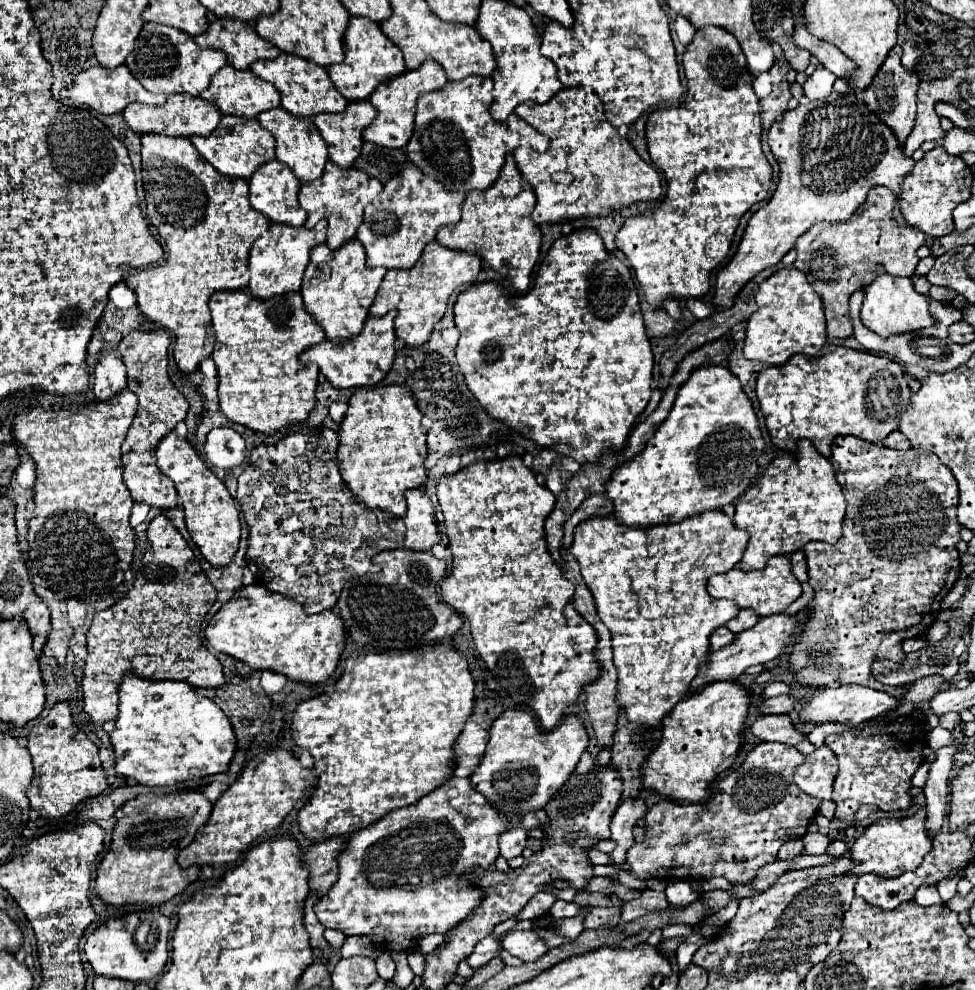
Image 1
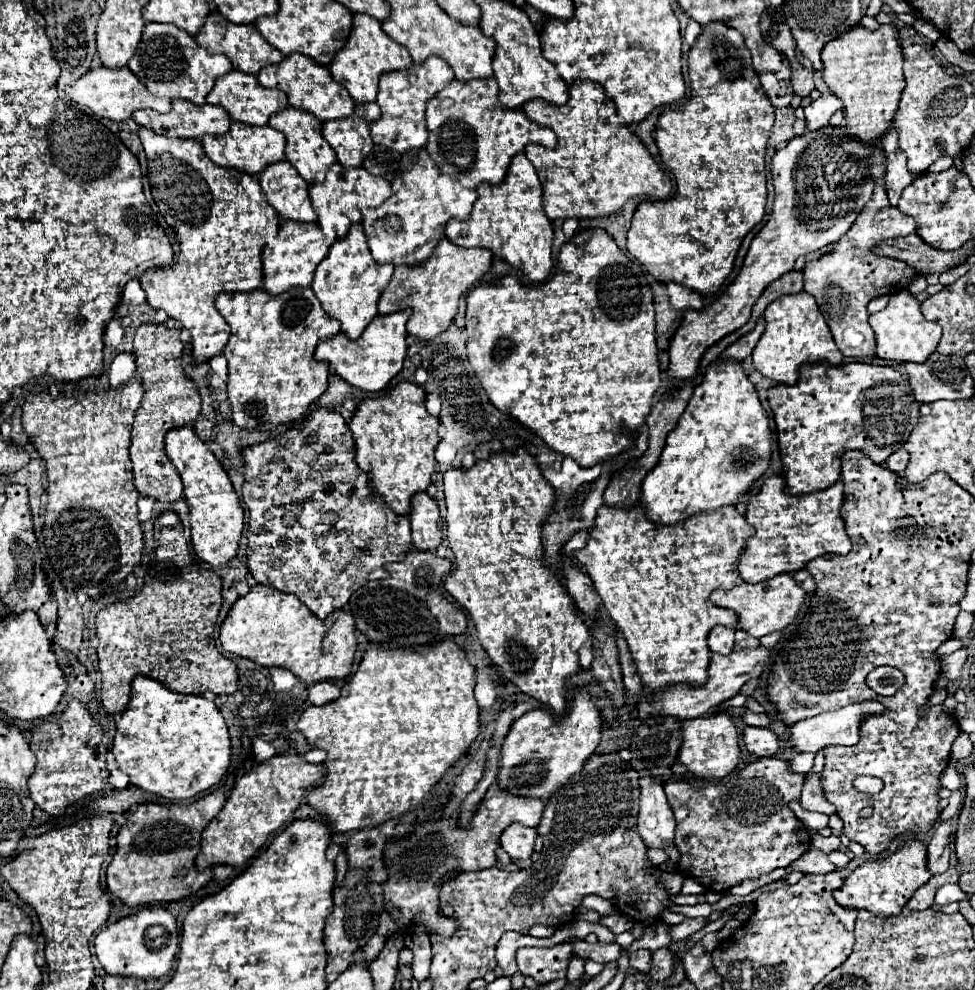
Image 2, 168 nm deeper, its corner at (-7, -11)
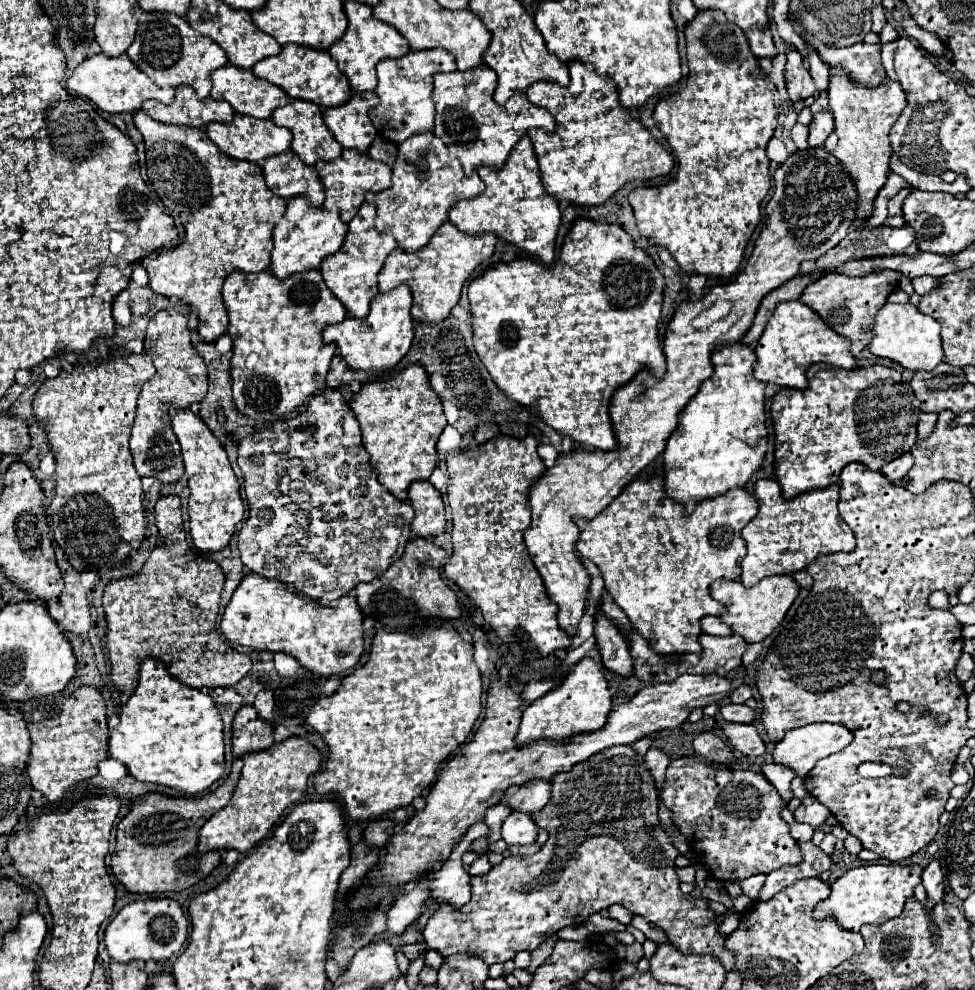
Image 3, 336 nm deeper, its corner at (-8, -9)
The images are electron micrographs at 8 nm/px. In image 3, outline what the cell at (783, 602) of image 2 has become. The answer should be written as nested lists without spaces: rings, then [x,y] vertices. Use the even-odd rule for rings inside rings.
[[[774,575],[762,579],[754,587],[744,587],[740,581],[726,581],[718,579],[710,585],[710,593],[716,601],[726,605],[726,611],[722,615],[722,621],[734,629],[736,635],[744,637],[748,643],[756,643],[766,639],[784,619],[786,611],[798,597],[798,583],[790,575]]]

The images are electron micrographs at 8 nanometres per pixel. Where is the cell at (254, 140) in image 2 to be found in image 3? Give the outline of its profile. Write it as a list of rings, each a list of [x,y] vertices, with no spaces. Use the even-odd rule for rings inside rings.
[[[236,113],[232,123],[228,123],[228,125],[208,123],[206,133],[224,155],[228,155],[232,159],[250,161],[250,163],[258,163],[258,161],[264,161],[270,155],[278,155],[282,151],[288,151],[290,141],[292,141],[292,133],[284,127],[274,125],[270,119],[254,119],[254,117],[248,117],[248,115],[244,117],[240,113]]]

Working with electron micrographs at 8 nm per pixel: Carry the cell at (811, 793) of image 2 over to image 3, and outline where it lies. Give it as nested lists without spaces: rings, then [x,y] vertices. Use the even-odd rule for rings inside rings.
[[[812,795],[806,797],[800,807],[794,811],[794,819],[798,823],[808,823],[812,827],[820,827],[824,825],[824,821],[830,817],[828,807],[824,807],[820,801],[816,801]]]

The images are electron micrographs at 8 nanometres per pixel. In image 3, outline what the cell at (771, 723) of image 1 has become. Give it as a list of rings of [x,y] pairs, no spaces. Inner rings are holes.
[[[724,723],[722,725],[726,737],[730,739],[732,747],[736,747],[744,755],[760,757],[766,751],[766,745],[754,725],[742,725],[742,723]]]

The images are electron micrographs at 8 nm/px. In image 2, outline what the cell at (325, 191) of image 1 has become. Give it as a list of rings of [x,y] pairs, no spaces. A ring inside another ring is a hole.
[[[335,163],[335,165],[331,165],[331,169],[327,171],[327,177],[325,177],[325,181],[320,183],[311,183],[309,185],[309,197],[311,199],[311,203],[317,213],[317,223],[318,217],[330,217],[329,219],[333,221],[337,221],[337,237],[339,239],[343,239],[345,235],[347,235],[347,231],[349,231],[349,227],[351,227],[351,223],[359,223],[361,221],[361,205],[373,205],[373,207],[379,207],[389,195],[391,195],[391,183],[389,181],[383,181],[383,177],[375,177],[375,175],[371,175],[371,173],[367,173],[367,169],[363,169],[363,167],[343,167],[343,165],[339,165],[339,163]]]

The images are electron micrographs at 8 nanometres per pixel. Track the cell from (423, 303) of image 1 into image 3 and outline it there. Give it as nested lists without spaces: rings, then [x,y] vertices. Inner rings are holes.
[[[450,221],[442,223],[440,229],[434,233],[434,237],[428,241],[426,247],[416,251],[416,255],[404,255],[404,251],[396,249],[384,263],[380,275],[378,275],[378,289],[388,293],[398,285],[408,285],[414,297],[412,305],[412,319],[426,325],[442,323],[452,307],[460,299],[462,285],[470,277],[470,273],[486,263],[490,255],[494,253],[496,235],[464,235],[458,231]]]

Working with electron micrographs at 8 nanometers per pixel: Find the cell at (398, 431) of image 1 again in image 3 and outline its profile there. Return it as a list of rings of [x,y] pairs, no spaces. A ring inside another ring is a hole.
[[[414,363],[408,365],[404,371],[398,373],[396,379],[384,379],[384,381],[372,381],[362,385],[362,389],[352,397],[350,409],[354,411],[360,429],[362,429],[362,443],[366,451],[370,453],[370,463],[378,473],[378,481],[396,497],[396,499],[406,499],[408,487],[414,481],[428,481],[436,467],[436,441],[440,433],[446,427],[446,417],[442,413],[442,403],[440,397],[434,395],[430,389],[430,381],[426,371]]]

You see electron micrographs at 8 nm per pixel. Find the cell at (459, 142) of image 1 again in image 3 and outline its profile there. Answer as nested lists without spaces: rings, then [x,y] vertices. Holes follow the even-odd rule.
[[[482,65],[468,71],[440,73],[434,79],[432,99],[436,105],[434,137],[440,139],[454,157],[460,159],[464,169],[490,167],[500,169],[514,145],[528,133],[530,125],[538,125],[546,133],[554,131],[554,119],[550,111],[532,105],[526,93],[516,93],[504,107],[496,105],[492,95],[496,89],[496,73]]]

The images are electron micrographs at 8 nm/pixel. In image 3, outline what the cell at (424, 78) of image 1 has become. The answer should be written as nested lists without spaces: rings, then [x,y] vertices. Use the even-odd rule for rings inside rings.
[[[428,49],[428,51],[410,51],[408,55],[400,59],[384,59],[376,67],[378,71],[378,87],[376,95],[380,97],[380,103],[370,111],[370,121],[374,123],[376,131],[380,137],[392,141],[392,143],[404,143],[408,137],[424,131],[432,131],[434,127],[434,101],[430,99],[432,95],[432,81],[436,73],[446,73],[446,71],[456,71],[456,61],[452,55],[444,49]]]

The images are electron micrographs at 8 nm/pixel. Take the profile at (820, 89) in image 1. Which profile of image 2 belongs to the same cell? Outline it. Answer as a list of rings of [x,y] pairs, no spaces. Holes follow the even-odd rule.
[[[821,95],[819,99],[815,99],[809,107],[805,107],[805,119],[807,119],[807,129],[809,131],[815,131],[815,129],[821,129],[829,123],[831,115],[835,111],[841,109],[841,101],[835,97],[835,95]]]

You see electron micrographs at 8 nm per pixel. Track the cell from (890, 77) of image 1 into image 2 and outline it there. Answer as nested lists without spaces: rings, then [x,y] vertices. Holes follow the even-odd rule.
[[[889,129],[883,137],[883,151],[887,157],[887,173],[885,173],[885,187],[889,195],[889,203],[897,207],[897,201],[907,185],[915,179],[913,173],[907,169],[907,157],[897,145],[897,131]]]

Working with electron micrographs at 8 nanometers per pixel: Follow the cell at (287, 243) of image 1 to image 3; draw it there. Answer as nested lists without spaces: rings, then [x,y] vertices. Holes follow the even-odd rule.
[[[290,199],[286,213],[274,227],[274,249],[270,265],[272,275],[278,279],[286,279],[292,277],[294,273],[320,269],[320,263],[340,249],[346,231],[348,225],[340,221],[336,211],[328,211],[322,207],[308,207],[306,199]]]

